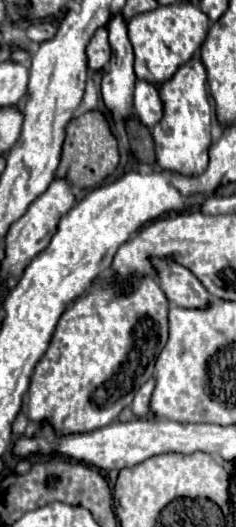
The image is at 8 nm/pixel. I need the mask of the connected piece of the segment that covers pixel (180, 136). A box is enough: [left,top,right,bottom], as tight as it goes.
[152,58,212,176]

